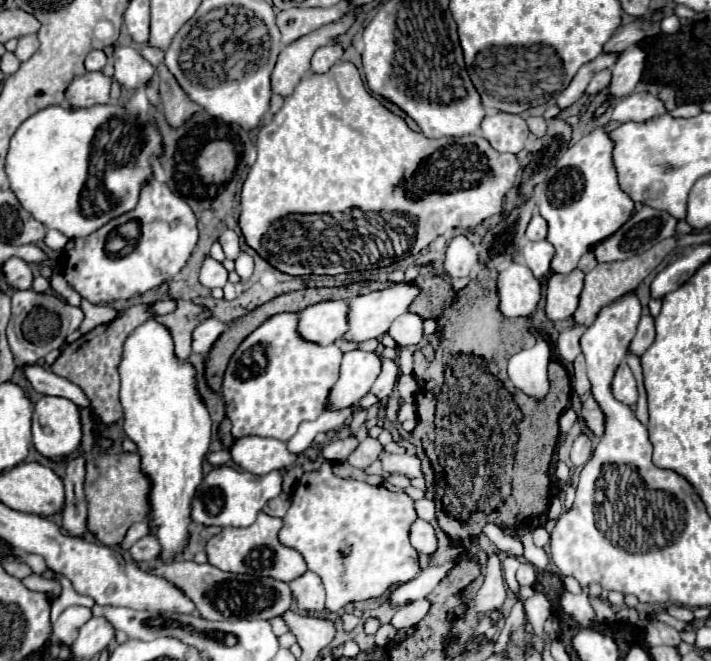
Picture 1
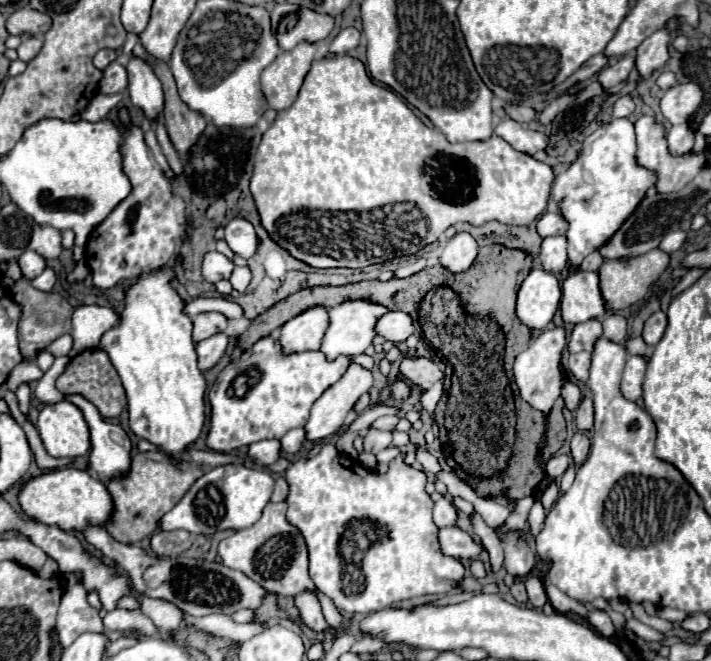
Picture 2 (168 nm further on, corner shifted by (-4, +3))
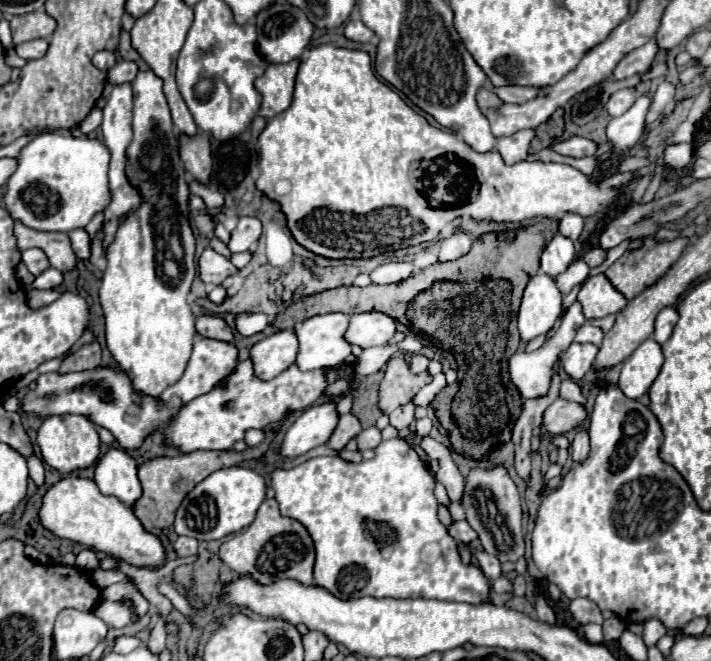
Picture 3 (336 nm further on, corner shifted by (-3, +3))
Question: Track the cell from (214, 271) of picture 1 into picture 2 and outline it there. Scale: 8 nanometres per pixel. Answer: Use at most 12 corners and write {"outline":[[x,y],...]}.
{"outline":[[206,252],[204,280],[230,278],[234,264],[224,254]]}

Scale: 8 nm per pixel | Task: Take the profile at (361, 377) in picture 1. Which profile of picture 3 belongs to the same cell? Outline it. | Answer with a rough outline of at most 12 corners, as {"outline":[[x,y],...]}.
{"outline":[[337,400],[303,410],[285,430],[281,454],[307,454],[339,424]]}

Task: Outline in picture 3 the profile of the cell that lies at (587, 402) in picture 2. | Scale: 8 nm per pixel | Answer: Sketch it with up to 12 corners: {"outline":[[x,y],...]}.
{"outline":[[557,398],[543,412],[551,434],[571,434],[585,426],[587,408]]}

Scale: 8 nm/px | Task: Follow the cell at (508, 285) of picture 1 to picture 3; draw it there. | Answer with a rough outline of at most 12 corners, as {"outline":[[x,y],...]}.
{"outline":[[535,274],[517,314],[525,342],[549,332],[561,312],[561,292]]}

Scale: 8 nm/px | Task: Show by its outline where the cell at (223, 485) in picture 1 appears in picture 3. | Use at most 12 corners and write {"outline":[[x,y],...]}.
{"outline":[[209,474],[183,500],[175,532],[217,540],[253,522],[265,480]]}

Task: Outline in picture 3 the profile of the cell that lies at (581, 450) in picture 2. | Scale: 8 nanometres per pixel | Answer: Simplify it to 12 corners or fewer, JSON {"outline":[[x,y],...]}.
{"outline":[[579,430],[571,442],[571,458],[583,462],[589,454],[589,434]]}

